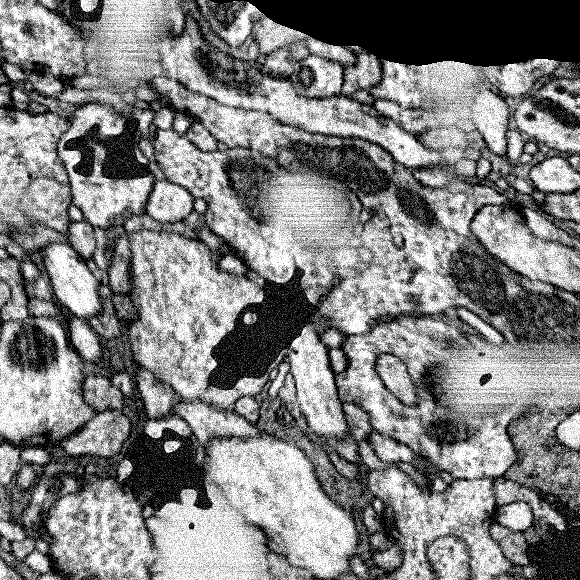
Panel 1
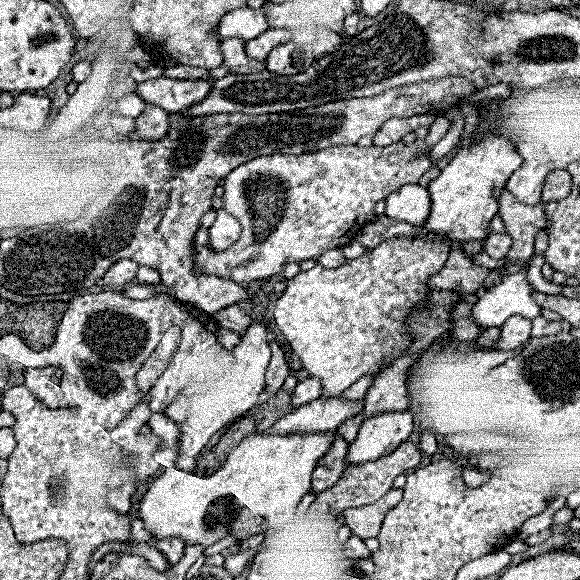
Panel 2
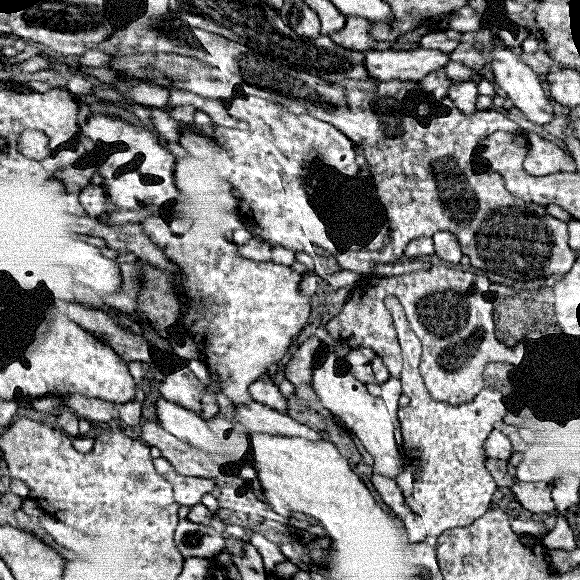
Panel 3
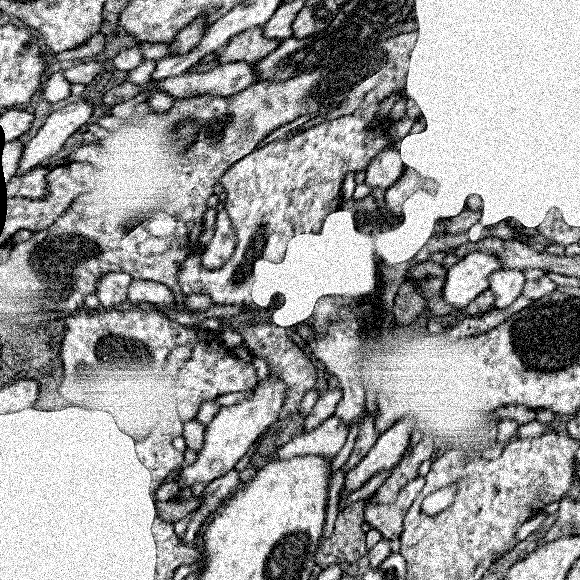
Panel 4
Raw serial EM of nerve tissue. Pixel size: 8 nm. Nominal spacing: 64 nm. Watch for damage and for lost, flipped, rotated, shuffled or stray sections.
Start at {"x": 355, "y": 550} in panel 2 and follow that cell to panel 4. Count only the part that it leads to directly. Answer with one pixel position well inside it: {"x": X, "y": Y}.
{"x": 378, "y": 553}

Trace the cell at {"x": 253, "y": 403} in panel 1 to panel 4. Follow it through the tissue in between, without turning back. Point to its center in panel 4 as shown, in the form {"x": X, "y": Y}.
{"x": 325, "y": 406}

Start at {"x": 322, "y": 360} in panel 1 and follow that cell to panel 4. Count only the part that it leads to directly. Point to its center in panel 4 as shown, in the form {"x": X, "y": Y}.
{"x": 235, "y": 427}

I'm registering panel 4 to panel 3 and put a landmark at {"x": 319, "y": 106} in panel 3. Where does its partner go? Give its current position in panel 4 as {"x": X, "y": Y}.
{"x": 289, "y": 113}

